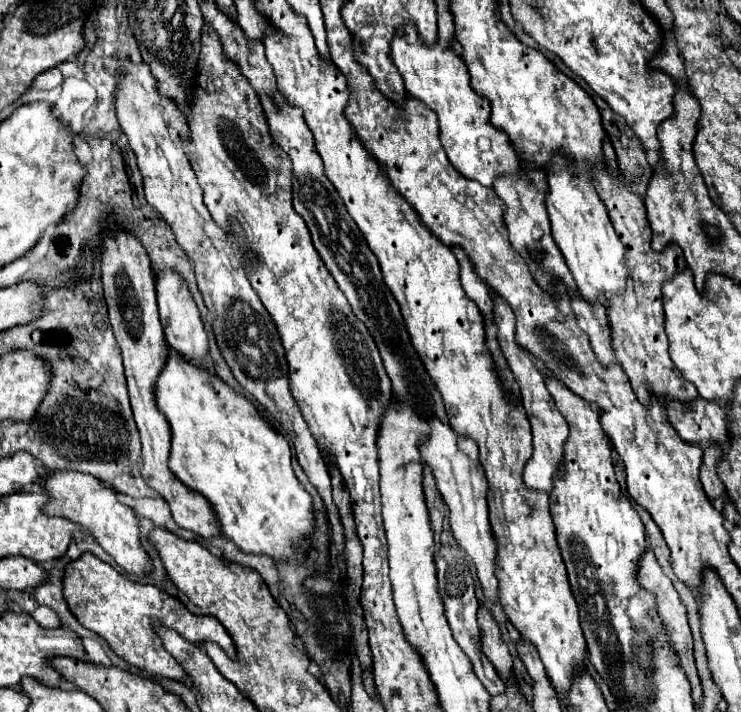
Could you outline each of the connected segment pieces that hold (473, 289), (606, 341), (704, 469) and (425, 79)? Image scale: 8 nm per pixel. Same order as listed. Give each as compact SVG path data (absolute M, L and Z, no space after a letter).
M453 250L455 252L455 258L459 260L459 266L461 266L461 284L463 284L463 290L467 292L467 296L479 306L479 310L483 312L483 316L491 316L491 310L493 310L493 304L491 304L491 294L489 294L489 288L487 284L475 274L467 254L463 250Z
M573 296L571 306L573 306L579 328L585 330L591 340L597 360L601 364L615 364L617 358L611 348L611 334L609 334L609 326L605 318L605 304L601 304L599 300L599 304L591 308L591 304L587 304L587 300L581 300L581 296Z
M703 448L703 466L701 466L701 484L707 496L713 500L725 494L723 482L717 476L717 458L723 456L723 448Z
M401 28L395 32L395 40L391 42L391 56L403 76L407 92L413 98L423 100L437 114L443 148L451 164L463 176L491 188L499 174L521 174L519 160L507 140L507 134L489 122L491 106L487 104L487 98L471 90L467 66L455 50L443 48L439 42L423 44L415 28Z

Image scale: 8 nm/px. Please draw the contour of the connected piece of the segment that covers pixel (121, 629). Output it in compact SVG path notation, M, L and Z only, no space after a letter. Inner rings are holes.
M83 552L77 560L71 560L65 566L63 576L63 598L67 600L67 606L75 614L75 618L91 632L99 634L107 640L109 648L121 656L131 666L159 676L159 678L171 678L185 682L183 668L163 650L161 640L151 628L151 618L157 618L163 626L177 630L185 640L193 644L203 644L205 640L217 642L227 656L235 656L235 646L227 630L221 626L221 622L215 616L195 616L191 614L177 598L169 596L167 592L149 586L133 582L131 578L121 576L113 566L103 564L99 558L95 558L91 552Z

